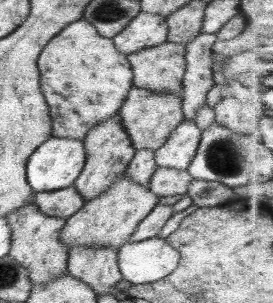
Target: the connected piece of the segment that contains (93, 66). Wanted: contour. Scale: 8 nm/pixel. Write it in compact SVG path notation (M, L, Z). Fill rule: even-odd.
M84 18L63 27L44 46L37 67L54 137L83 140L92 126L108 121L119 112L133 86L133 71L127 57Z

